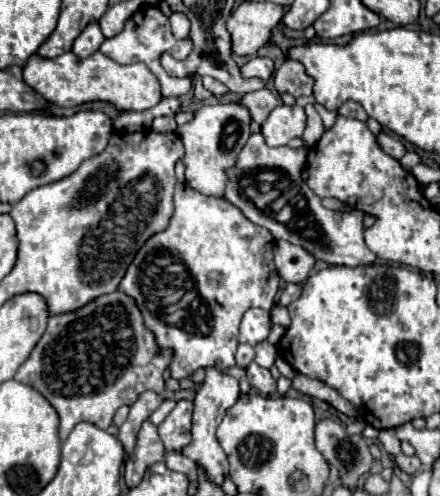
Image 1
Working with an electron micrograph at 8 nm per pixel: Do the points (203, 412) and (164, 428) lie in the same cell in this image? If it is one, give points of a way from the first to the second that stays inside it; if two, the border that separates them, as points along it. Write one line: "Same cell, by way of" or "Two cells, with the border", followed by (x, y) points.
Two cells, with the border (181, 451), (185, 446), (187, 446), (187, 444), (190, 444), (192, 440), (191, 426), (194, 408), (193, 402)

